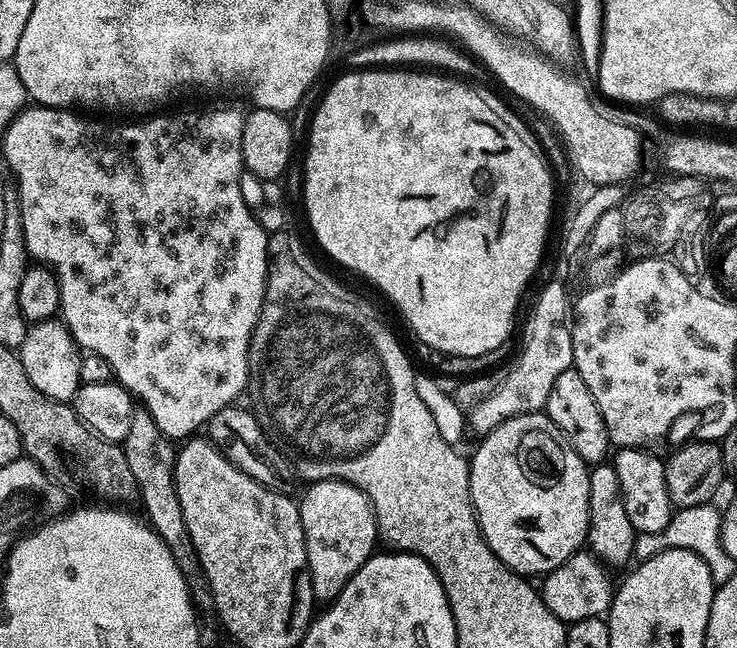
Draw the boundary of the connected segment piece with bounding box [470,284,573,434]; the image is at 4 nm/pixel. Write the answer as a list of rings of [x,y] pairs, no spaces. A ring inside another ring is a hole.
[[[548,284],[540,292],[540,297],[536,300],[536,305],[532,308],[532,317],[528,320],[528,325],[524,328],[524,353],[516,360],[516,365],[507,373],[503,373],[498,390],[482,402],[470,413],[470,428],[479,434],[493,432],[502,422],[506,422],[511,416],[524,416],[528,412],[539,412],[544,409],[546,402],[550,398],[550,386],[554,386],[554,378],[562,374],[562,370],[573,367],[572,362],[572,330],[568,323],[570,320],[570,296],[560,284]]]

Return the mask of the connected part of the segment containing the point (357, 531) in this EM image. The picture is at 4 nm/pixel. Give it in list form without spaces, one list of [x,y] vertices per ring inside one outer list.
[[[318,480],[309,483],[307,487],[304,497],[299,497],[298,503],[304,541],[306,542],[306,558],[310,570],[312,594],[317,601],[331,602],[344,589],[346,582],[350,582],[350,578],[355,572],[377,551],[376,512],[372,509],[372,503],[368,500],[368,495],[352,484],[347,484],[344,480]]]

